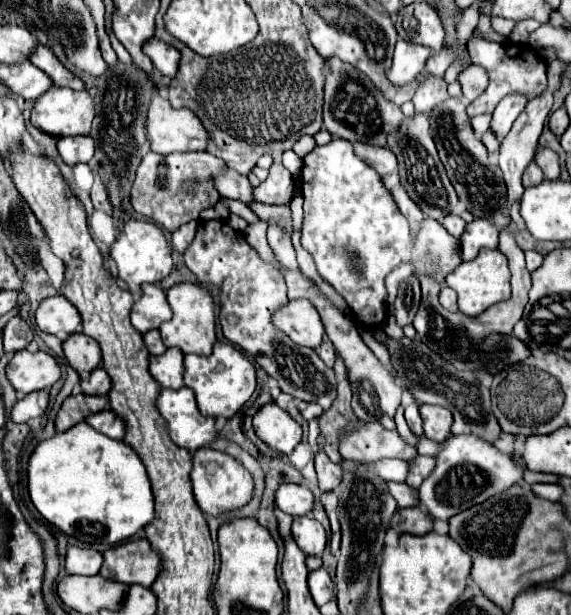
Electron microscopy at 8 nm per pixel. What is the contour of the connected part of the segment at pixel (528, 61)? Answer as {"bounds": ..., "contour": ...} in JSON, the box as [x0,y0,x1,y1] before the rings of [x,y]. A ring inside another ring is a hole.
{"bounds":[467,37,547,117],"contour":[[[469,37],[467,49],[469,49],[471,61],[475,65],[483,67],[489,75],[489,87],[487,87],[485,95],[481,95],[479,99],[475,99],[467,107],[469,117],[475,117],[479,113],[493,113],[497,103],[509,93],[517,91],[517,93],[525,93],[529,99],[533,99],[545,91],[545,87],[547,87],[547,65],[541,61],[541,57],[537,55],[535,49],[531,49],[531,47],[527,49],[521,45],[503,47],[501,43],[487,43],[485,39],[479,39],[479,37]]]}

